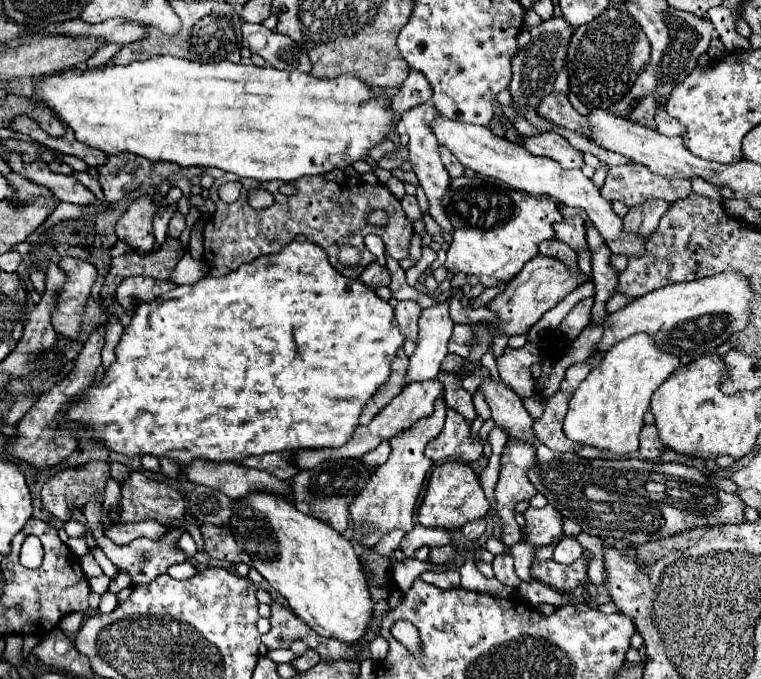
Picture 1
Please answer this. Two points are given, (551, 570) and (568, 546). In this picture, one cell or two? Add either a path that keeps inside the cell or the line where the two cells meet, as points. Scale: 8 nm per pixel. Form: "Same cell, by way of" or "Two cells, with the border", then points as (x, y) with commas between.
Two cells, with the border (553, 559), (557, 561), (557, 563), (568, 565), (569, 563), (574, 563), (577, 559), (579, 559), (579, 557), (581, 557), (581, 555), (583, 555)

